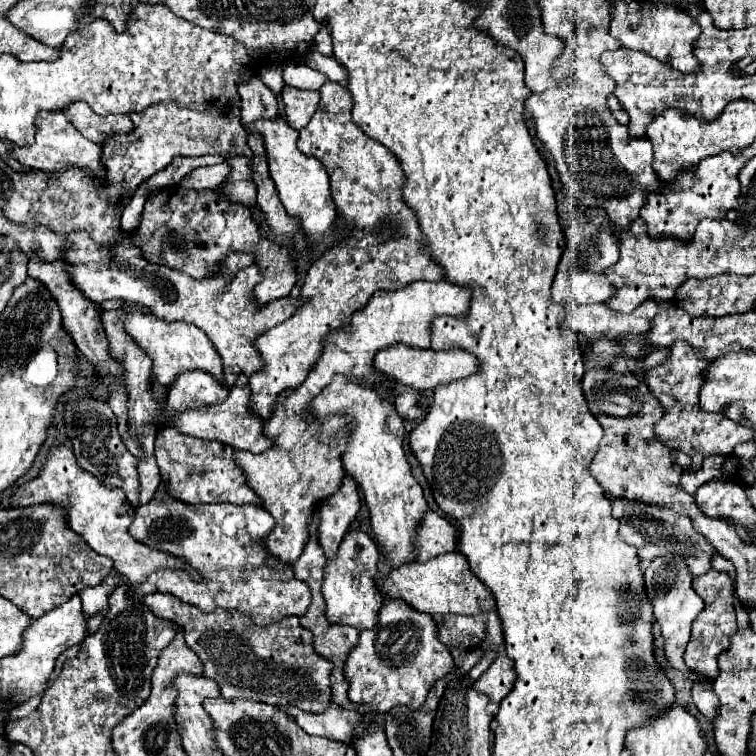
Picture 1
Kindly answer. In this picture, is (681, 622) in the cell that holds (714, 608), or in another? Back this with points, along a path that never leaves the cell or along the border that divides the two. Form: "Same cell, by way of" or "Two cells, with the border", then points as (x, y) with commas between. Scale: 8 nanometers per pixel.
Two cells, with the border (692, 579), (693, 590), (705, 603), (705, 607), (692, 623), (691, 637), (684, 653), (685, 664), (689, 667), (689, 670), (692, 670), (693, 675)

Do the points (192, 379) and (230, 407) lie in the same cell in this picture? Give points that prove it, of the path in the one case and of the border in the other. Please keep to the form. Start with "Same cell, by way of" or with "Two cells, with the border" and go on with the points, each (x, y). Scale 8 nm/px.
Two cells, with the border (166, 399), (166, 411), (173, 415), (193, 406), (217, 405), (225, 400), (229, 388)

